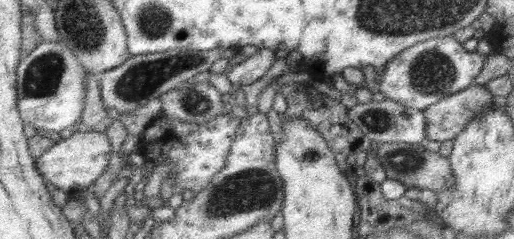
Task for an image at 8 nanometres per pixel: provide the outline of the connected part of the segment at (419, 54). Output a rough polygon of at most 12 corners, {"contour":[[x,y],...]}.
{"contour":[[453,35],[395,56],[363,86],[425,111],[471,87],[487,57]]}

